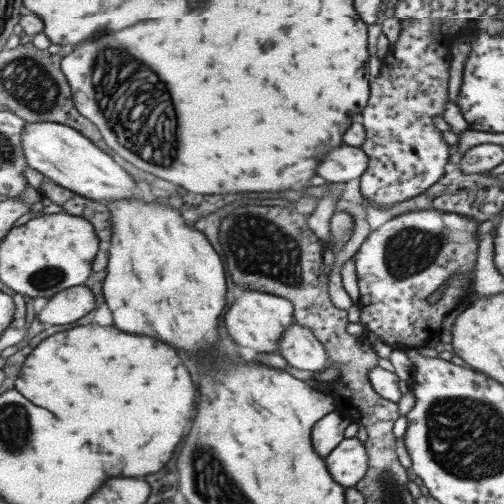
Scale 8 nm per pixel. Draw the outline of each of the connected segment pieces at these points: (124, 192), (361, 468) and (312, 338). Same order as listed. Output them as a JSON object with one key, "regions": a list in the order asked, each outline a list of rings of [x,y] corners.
{"regions":[[[[56,122],[26,124],[22,130],[22,151],[30,168],[84,198],[102,203],[138,198],[138,184],[132,175],[116,163],[109,152],[71,126]]],[[[346,438],[325,458],[332,478],[344,488],[354,487],[368,470],[365,443],[358,438]]],[[[294,322],[282,336],[278,352],[290,366],[312,373],[322,373],[329,368],[328,353],[315,334]]]]}

